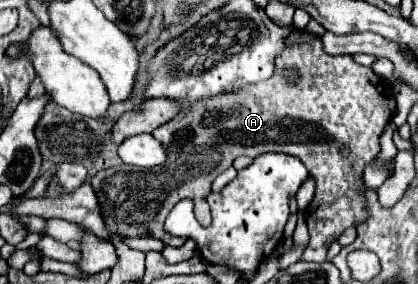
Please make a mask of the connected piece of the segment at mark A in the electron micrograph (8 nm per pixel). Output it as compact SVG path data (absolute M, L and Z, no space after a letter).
M297 31L297 37L289 41L289 49L275 59L279 69L299 69L301 79L295 87L287 87L285 79L275 75L257 85L243 85L237 93L201 101L189 113L181 113L159 127L153 135L169 151L165 165L153 169L119 165L91 177L107 229L123 237L151 235L165 245L181 247L185 239L163 229L165 217L175 203L189 197L194 202L197 220L204 227L209 226L212 218L205 197L211 191L213 179L241 155L259 157L261 153L275 151L303 161L317 181L315 197L307 207L309 243L301 259L323 263L327 255L331 261L341 251L337 237L347 227L368 217L363 197L363 167L377 157L377 139L397 111L389 83L373 75L369 67L357 65L350 56L329 55L323 51L319 35Z

